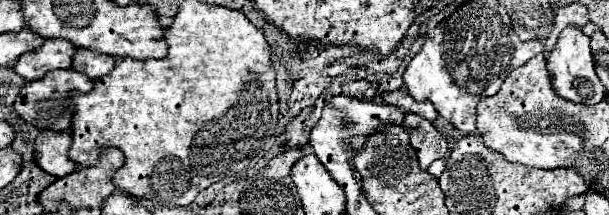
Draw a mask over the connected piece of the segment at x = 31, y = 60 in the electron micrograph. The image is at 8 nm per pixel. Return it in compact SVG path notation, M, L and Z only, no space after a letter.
M46 40L42 46L36 50L28 51L20 56L16 64L16 74L30 80L42 78L50 70L64 70L72 68L72 58L74 58L76 48L72 42L66 40Z

